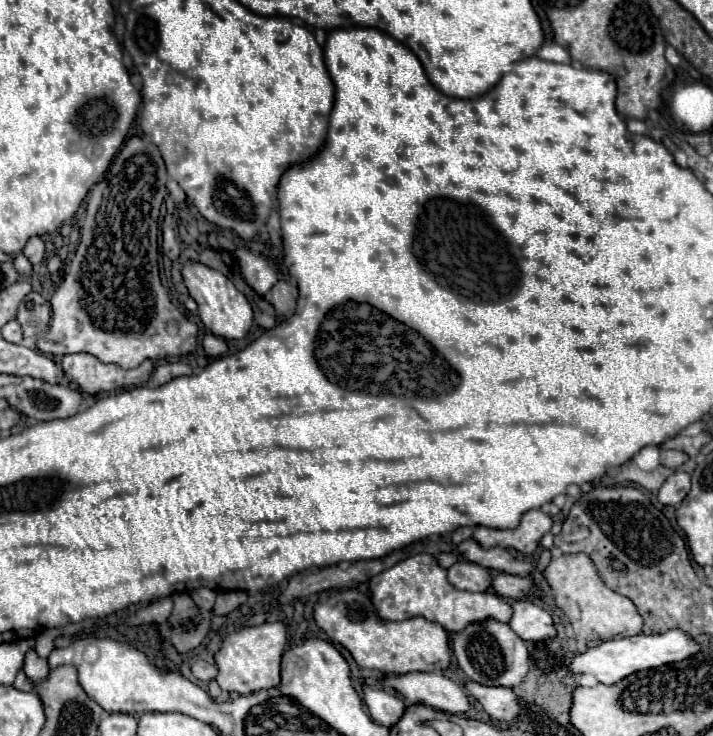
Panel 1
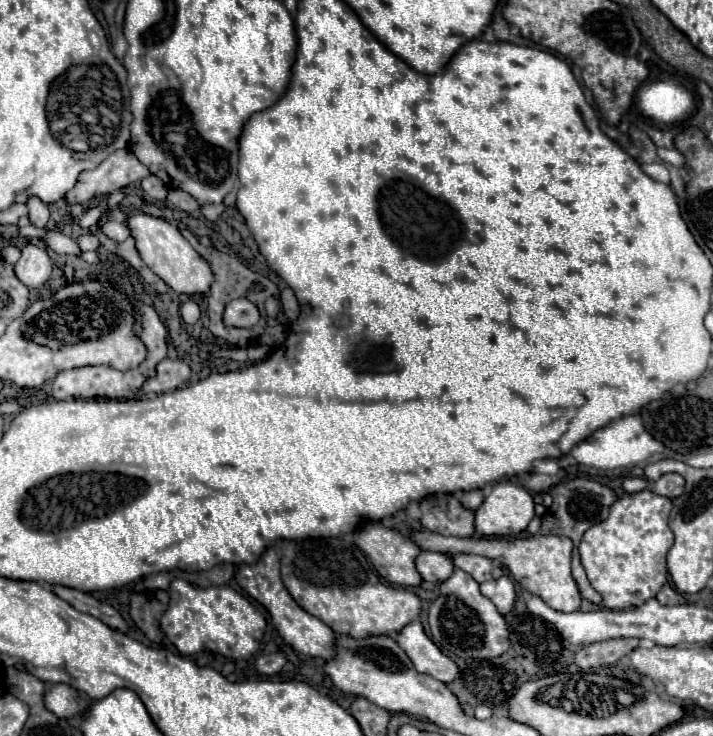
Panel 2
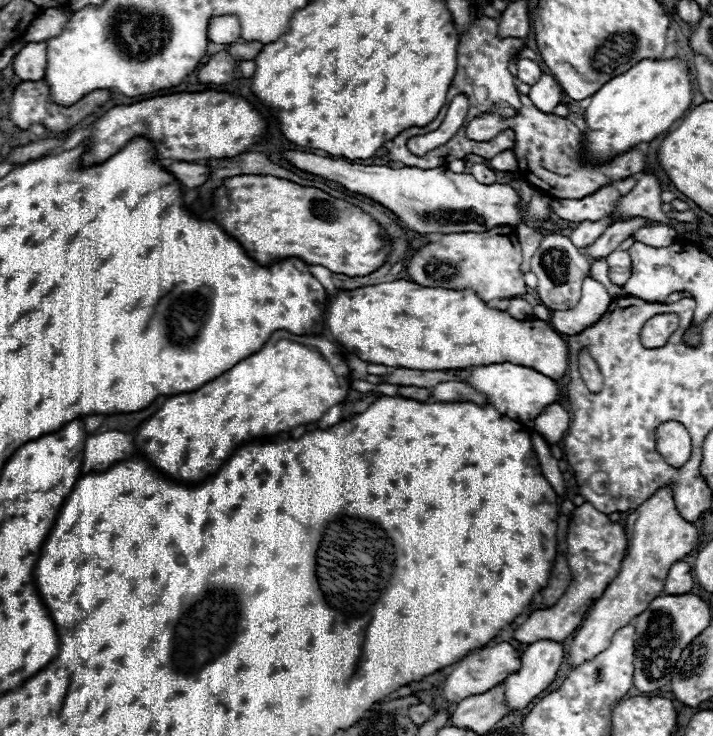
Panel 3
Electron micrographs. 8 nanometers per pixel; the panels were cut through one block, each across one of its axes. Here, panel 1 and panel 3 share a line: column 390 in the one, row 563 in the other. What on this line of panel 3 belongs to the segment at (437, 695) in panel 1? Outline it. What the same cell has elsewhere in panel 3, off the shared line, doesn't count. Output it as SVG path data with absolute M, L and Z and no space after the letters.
M676 562L668 576L666 576L666 584L664 584L664 594L686 594L690 592L694 586L694 576L692 576L692 568L686 562Z

